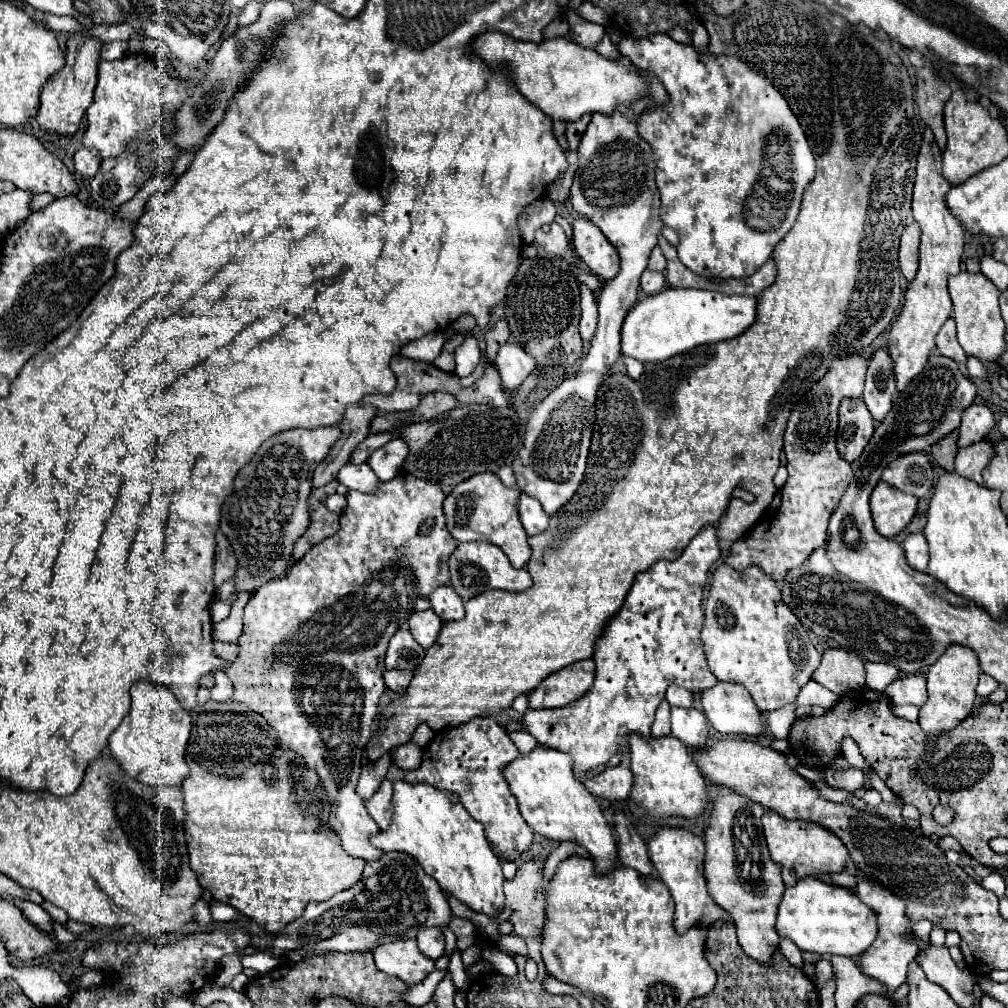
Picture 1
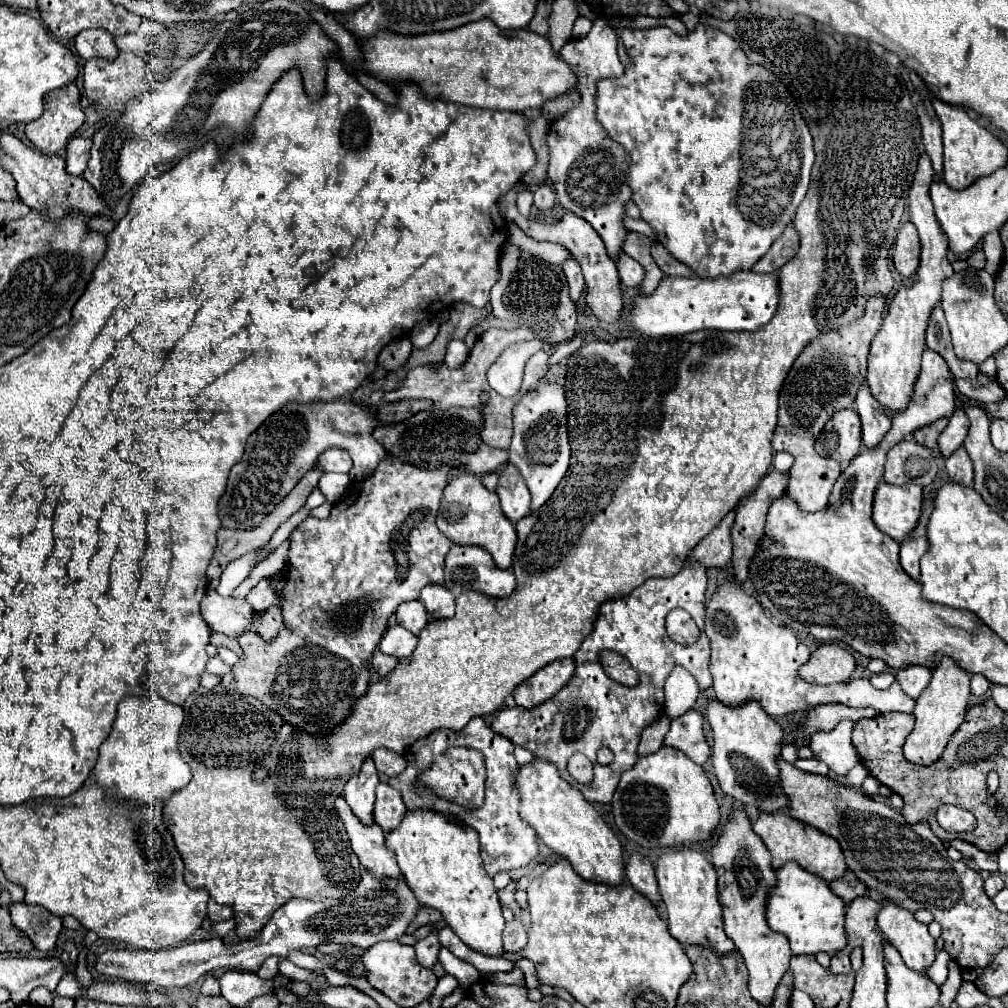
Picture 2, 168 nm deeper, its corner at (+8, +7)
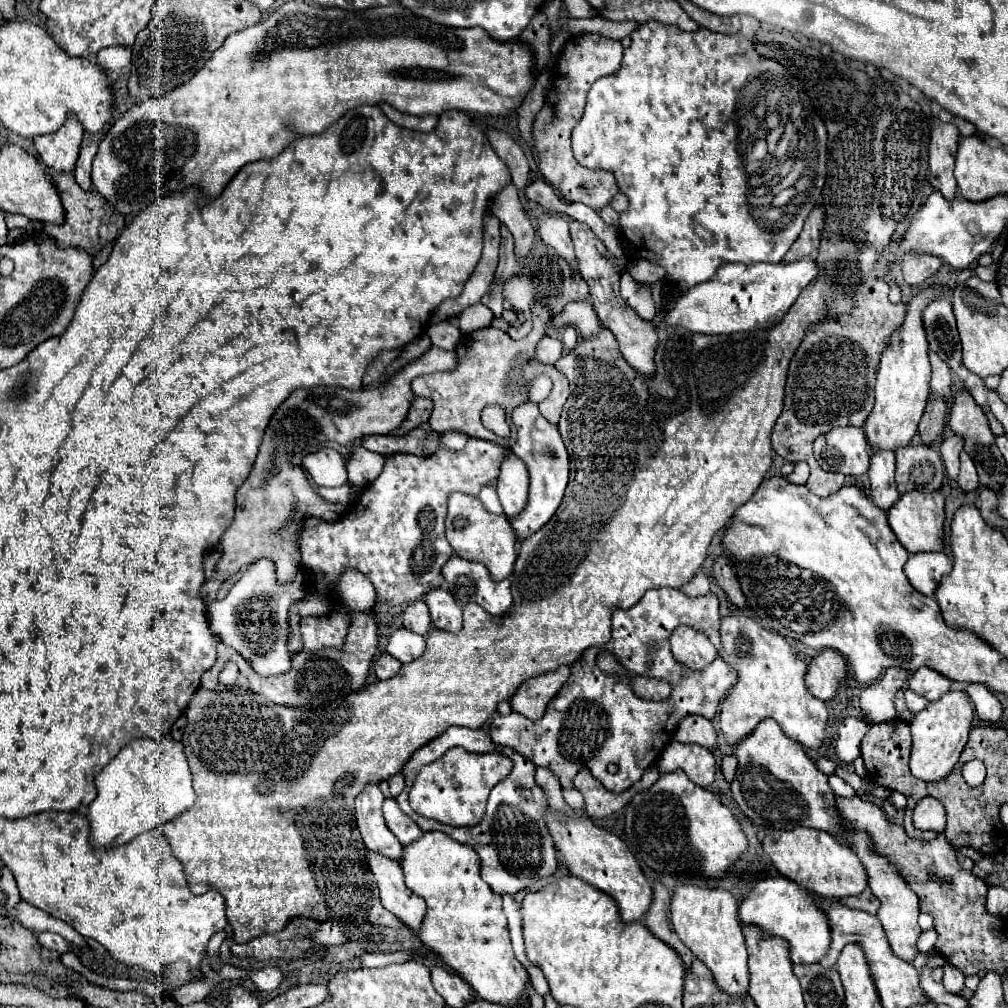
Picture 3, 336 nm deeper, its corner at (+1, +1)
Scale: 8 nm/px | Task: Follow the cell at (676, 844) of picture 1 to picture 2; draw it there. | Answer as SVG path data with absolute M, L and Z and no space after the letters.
M669 847L659 855L655 865L661 901L667 913L667 929L683 945L699 943L713 947L719 955L729 953L735 945L723 931L723 913L717 901L717 875L707 857L691 847Z

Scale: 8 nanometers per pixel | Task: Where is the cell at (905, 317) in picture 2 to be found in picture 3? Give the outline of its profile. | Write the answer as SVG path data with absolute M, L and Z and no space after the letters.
M934 289L934 291L924 291L912 297L902 327L892 335L892 345L882 355L882 361L878 367L878 381L876 381L876 405L872 413L868 415L866 427L864 427L868 445L874 451L876 449L896 451L904 445L910 445L918 431L918 423L922 419L922 413L930 395L930 389L928 389L930 361L928 361L928 341L922 327L922 311L932 299L940 297L942 293L946 291Z

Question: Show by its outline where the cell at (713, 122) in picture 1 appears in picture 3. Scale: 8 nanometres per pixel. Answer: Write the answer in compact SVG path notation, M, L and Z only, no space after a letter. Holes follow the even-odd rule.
M648 21L638 27L632 35L630 47L624 49L624 59L620 65L620 71L614 71L612 75L606 75L598 79L590 93L588 93L588 103L584 109L584 117L572 131L572 147L574 147L574 157L578 163L582 163L586 169L602 169L602 171L612 171L616 177L616 183L620 191L628 197L630 205L626 211L620 213L620 233L624 239L630 243L626 249L630 251L632 247L632 257L634 259L646 259L654 265L660 265L664 269L664 281L668 283L670 291L670 301L666 303L666 311L674 307L678 301L678 295L686 293L686 289L694 287L696 283L702 283L710 279L710 275L722 265L722 263L744 263L744 265L754 265L754 263L778 263L784 259L792 243L798 239L802 225L808 217L808 213L816 207L816 201L820 197L820 191L824 187L826 179L826 127L822 125L820 115L814 111L810 97L802 89L800 81L796 81L790 71L780 65L778 61L766 59L754 51L752 39L744 37L742 33L734 35L718 35L712 31L706 31L700 27L694 33L686 33L678 29L676 25L662 25L660 21ZM770 133L778 133L778 145L774 153L768 153L768 141L766 137Z

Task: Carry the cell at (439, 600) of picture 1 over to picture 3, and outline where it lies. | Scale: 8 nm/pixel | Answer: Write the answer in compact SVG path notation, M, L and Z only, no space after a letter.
M442 587L426 593L426 605L432 615L434 627L442 631L460 631L462 629L462 607L456 599Z

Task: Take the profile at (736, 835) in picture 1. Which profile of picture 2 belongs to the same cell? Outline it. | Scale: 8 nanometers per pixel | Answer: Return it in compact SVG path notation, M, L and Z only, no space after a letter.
M733 809L719 839L711 847L711 863L717 871L719 903L723 907L725 933L733 939L735 949L743 955L749 971L749 991L755 1001L769 1005L773 999L775 985L789 969L791 949L787 937L767 929L763 917L763 905L767 905L767 889L775 885L775 869L771 867L771 855L763 845L761 837L753 831L745 809Z

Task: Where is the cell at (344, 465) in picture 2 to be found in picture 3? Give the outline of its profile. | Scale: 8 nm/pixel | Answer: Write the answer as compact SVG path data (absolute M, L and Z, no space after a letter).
M318 449L314 453L304 455L302 467L314 479L316 485L324 487L340 487L348 483L346 461L334 449Z

